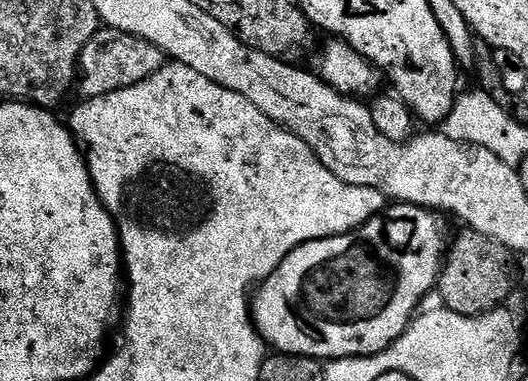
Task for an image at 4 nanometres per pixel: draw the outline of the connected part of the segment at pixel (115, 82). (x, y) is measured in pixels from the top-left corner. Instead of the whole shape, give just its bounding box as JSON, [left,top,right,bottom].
[79,28,167,99]

